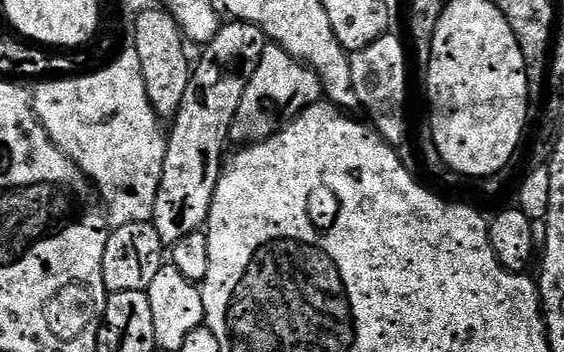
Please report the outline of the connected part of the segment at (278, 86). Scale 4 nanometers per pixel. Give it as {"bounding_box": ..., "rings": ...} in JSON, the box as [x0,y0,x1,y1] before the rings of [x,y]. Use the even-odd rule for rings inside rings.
{"bounding_box":[229,44,323,143],"rings":[[[267,44],[260,57],[259,66],[248,79],[240,100],[239,110],[230,127],[229,140],[238,143],[257,143],[266,141],[279,133],[283,125],[290,124],[298,114],[310,105],[317,105],[323,100],[322,80],[309,65],[297,61],[288,51],[279,45]]]}

